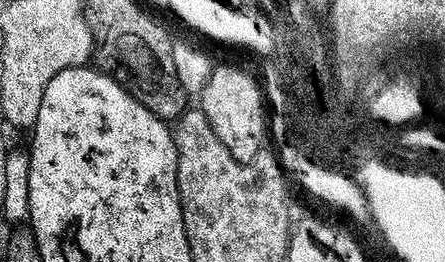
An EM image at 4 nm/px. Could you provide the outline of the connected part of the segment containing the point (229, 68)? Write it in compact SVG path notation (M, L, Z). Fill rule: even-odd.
M219 64L212 69L200 100L202 114L208 119L212 131L216 131L216 139L220 139L220 143L232 151L232 159L253 161L263 152L262 140L268 137L268 109L257 80L254 82L244 70L234 65Z

